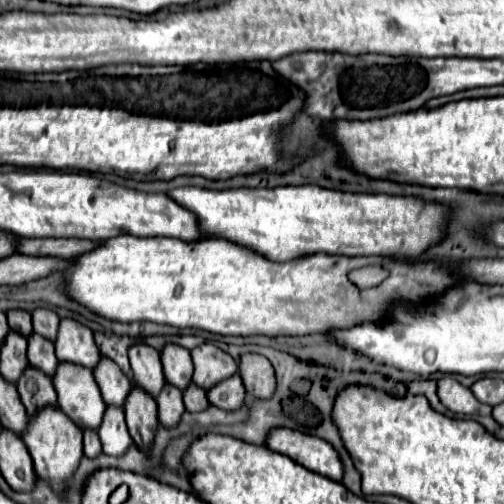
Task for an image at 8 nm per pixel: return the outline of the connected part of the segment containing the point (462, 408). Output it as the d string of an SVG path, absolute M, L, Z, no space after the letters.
M444 377L438 381L438 397L440 397L442 405L446 409L450 409L452 413L474 415L474 413L478 413L478 407L480 407L480 401L476 401L472 391L450 377Z

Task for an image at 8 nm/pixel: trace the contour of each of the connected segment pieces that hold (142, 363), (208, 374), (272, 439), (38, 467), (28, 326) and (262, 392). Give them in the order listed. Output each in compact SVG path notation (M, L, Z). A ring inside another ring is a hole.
M136 343L132 345L132 349L128 349L128 357L134 371L134 385L142 387L144 391L156 397L166 383L162 373L160 353L150 345Z
M212 343L194 347L190 351L190 355L192 355L192 363L194 363L192 381L196 385L200 385L202 389L210 389L218 381L222 381L238 371L238 363L228 353L224 353L222 349L218 349Z
M272 429L272 433L268 433L266 447L294 459L308 471L332 481L342 479L342 461L338 453L326 441L320 441L320 437L308 437L294 429Z
M40 409L36 417L28 417L28 433L22 439L34 461L34 471L50 481L52 489L62 491L64 481L72 477L82 457L82 429L74 421L68 421L62 409Z
M12 309L12 311L6 311L6 317L8 317L8 325L12 331L24 335L24 337L30 337L32 333L32 317L28 311L22 311L22 309Z
M246 353L240 357L240 377L244 381L246 393L258 399L268 399L274 393L276 377L270 361L256 353Z

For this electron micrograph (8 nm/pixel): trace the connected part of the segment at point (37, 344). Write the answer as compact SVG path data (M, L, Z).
M32 333L32 337L28 339L28 361L30 365L36 365L38 369L42 369L46 375L52 377L58 365L52 341L40 337L38 333Z

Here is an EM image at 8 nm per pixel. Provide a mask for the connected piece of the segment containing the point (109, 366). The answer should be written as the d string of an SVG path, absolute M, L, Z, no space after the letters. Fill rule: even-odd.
M100 357L100 365L96 365L94 379L108 405L116 405L116 407L124 405L132 381L122 373L122 369L114 361L108 361L108 357Z

